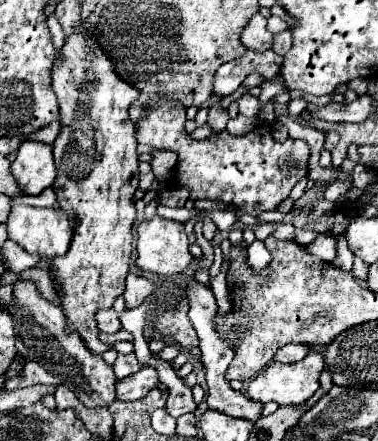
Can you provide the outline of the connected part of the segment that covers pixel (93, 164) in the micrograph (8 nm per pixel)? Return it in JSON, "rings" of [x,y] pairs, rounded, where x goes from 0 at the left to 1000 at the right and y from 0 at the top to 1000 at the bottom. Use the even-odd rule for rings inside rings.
{"rings":[[[222,54],[175,91],[159,113],[164,141],[159,150],[138,154],[138,200],[153,218],[159,236],[159,268],[164,268],[164,299],[153,304],[138,345],[148,372],[148,408],[143,435],[153,444],[153,463],[196,481],[206,490],[196,540],[185,567],[169,580],[132,590],[132,626],[148,639],[159,698],[175,717],[175,753],[206,753],[217,776],[243,803],[270,803],[286,794],[280,780],[265,776],[254,762],[254,707],[296,698],[302,680],[328,662],[328,635],[344,603],[344,549],[349,549],[349,508],[360,490],[354,472],[354,435],[365,431],[365,345],[360,345],[360,290],[339,268],[344,236],[365,222],[365,204],[354,204],[339,186],[323,186],[296,150],[291,136],[270,122],[270,109],[238,77],[228,77]]]}

